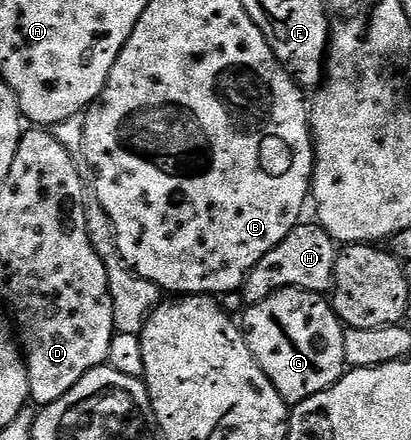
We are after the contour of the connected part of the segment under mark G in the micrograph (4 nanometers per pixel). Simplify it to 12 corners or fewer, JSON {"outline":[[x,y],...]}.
{"outline":[[287,288],[244,311],[290,408],[347,373],[330,299]]}

